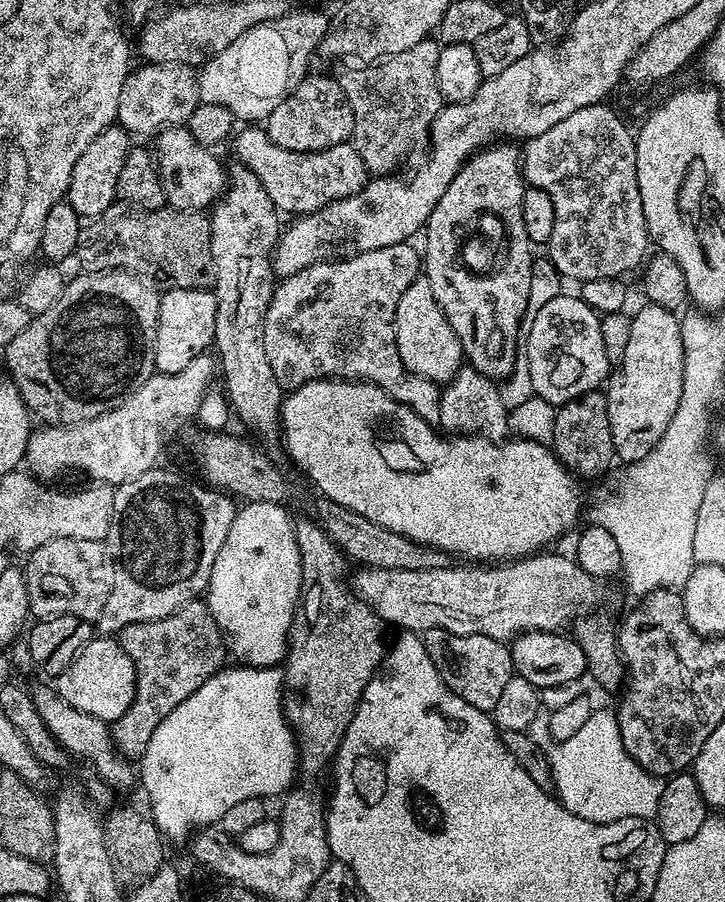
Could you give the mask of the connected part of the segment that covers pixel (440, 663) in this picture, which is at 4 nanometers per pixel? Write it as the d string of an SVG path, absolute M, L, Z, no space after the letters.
M426 630L422 639L430 662L434 662L446 686L450 686L458 698L466 698L470 706L478 706L478 710L491 714L494 706L498 706L506 682L514 675L511 647L505 641L486 638L482 634L450 634L450 630Z

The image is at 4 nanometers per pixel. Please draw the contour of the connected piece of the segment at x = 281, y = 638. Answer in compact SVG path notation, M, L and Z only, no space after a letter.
M262 500L245 503L237 511L234 522L230 522L226 542L222 542L222 550L218 550L218 558L214 558L214 566L210 570L206 603L222 634L227 655L231 659L233 656L236 659L233 661L240 666L274 668L288 655L288 631L292 629L296 603L300 601L302 562L298 554L296 526L284 507L283 503Z

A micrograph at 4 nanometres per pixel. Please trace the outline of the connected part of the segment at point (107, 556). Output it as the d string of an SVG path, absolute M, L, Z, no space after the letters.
M58 538L46 542L46 546L38 546L27 557L28 565L22 571L26 578L26 594L28 595L28 611L33 617L77 616L89 622L99 621L102 610L106 606L106 598L114 582L114 562L112 553L99 540L79 540L78 538Z

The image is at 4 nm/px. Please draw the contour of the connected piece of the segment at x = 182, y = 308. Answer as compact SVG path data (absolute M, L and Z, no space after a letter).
M169 288L160 297L158 326L154 338L156 372L178 374L194 358L205 355L213 347L216 294L207 288Z

